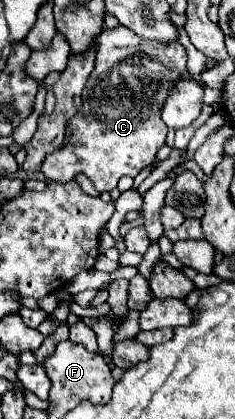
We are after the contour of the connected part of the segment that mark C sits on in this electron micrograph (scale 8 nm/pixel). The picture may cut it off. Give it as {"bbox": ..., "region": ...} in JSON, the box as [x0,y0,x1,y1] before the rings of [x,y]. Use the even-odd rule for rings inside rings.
{"bbox":[40,25,186,193],"region":[[[124,25],[104,29],[98,37],[96,67],[82,93],[82,107],[66,123],[64,143],[46,157],[40,171],[62,183],[72,181],[76,173],[84,173],[98,193],[112,191],[124,175],[136,177],[166,143],[168,129],[160,119],[160,111],[176,75],[184,73],[186,49],[178,41],[150,41]]]}

